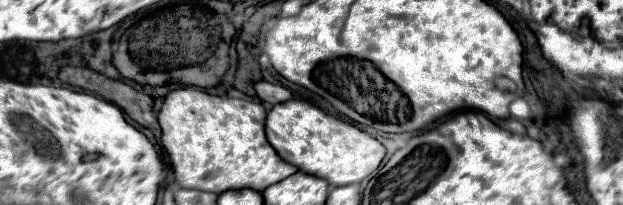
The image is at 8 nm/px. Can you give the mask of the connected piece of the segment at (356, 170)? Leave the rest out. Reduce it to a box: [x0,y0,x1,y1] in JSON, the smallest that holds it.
[267,100,385,186]

